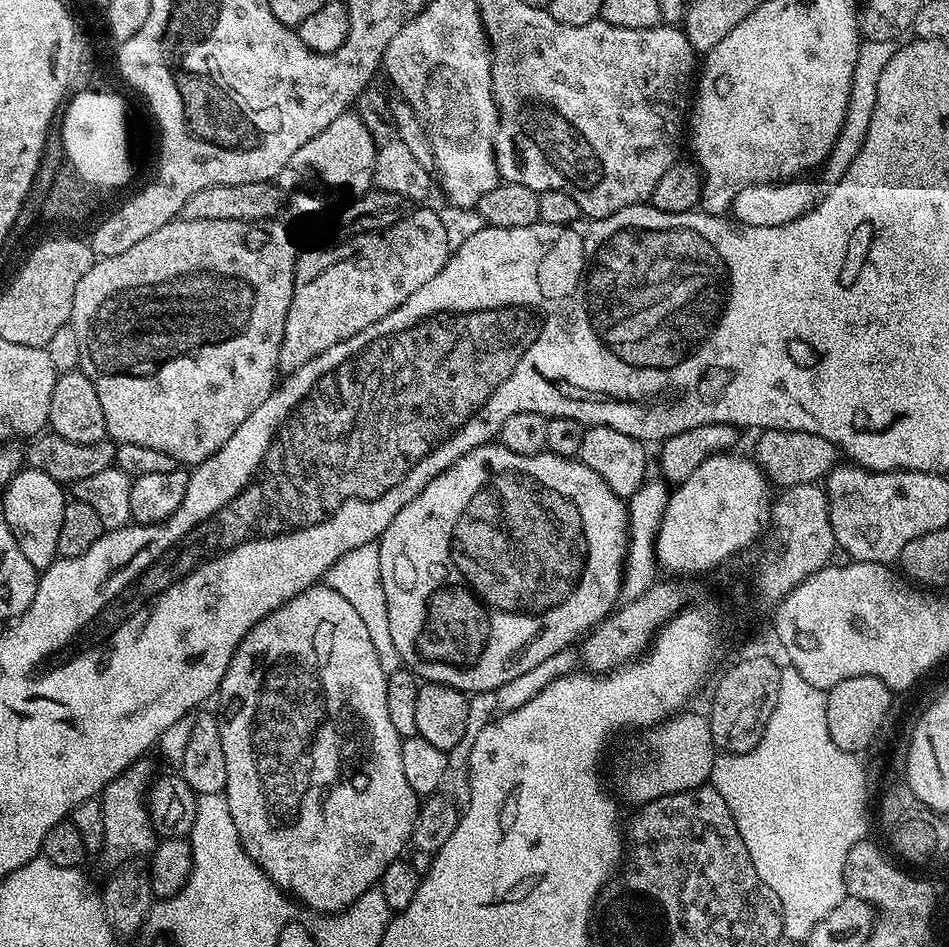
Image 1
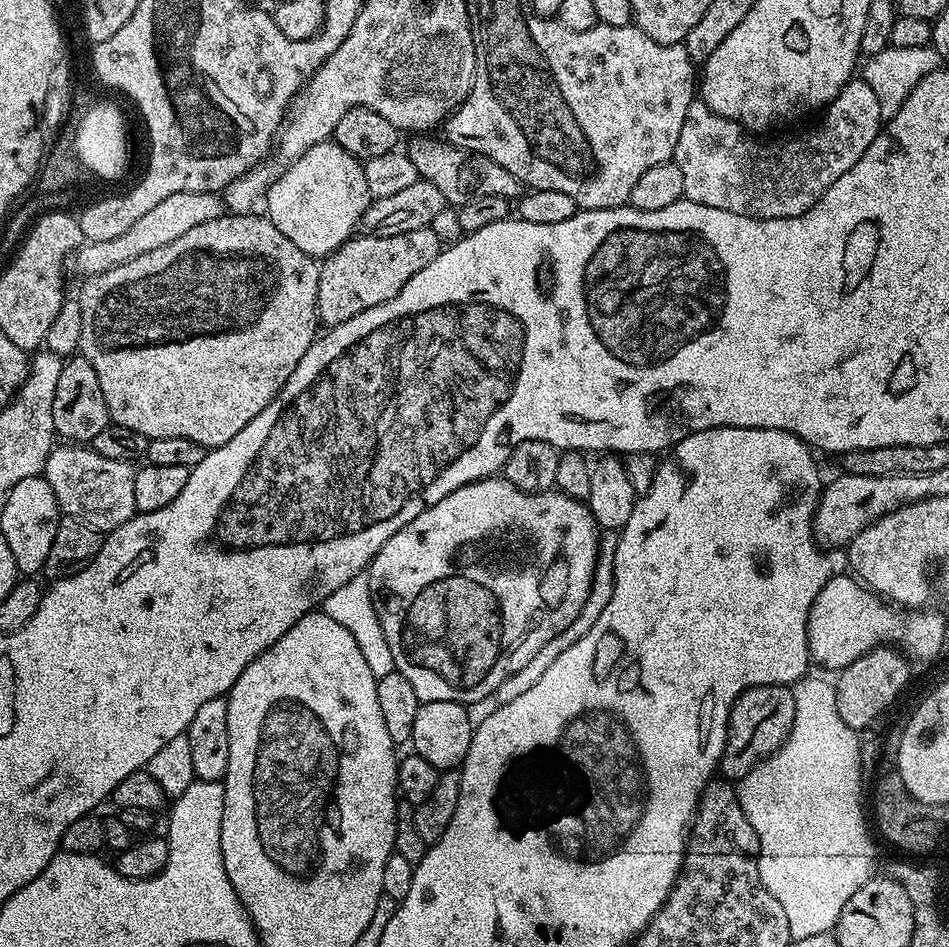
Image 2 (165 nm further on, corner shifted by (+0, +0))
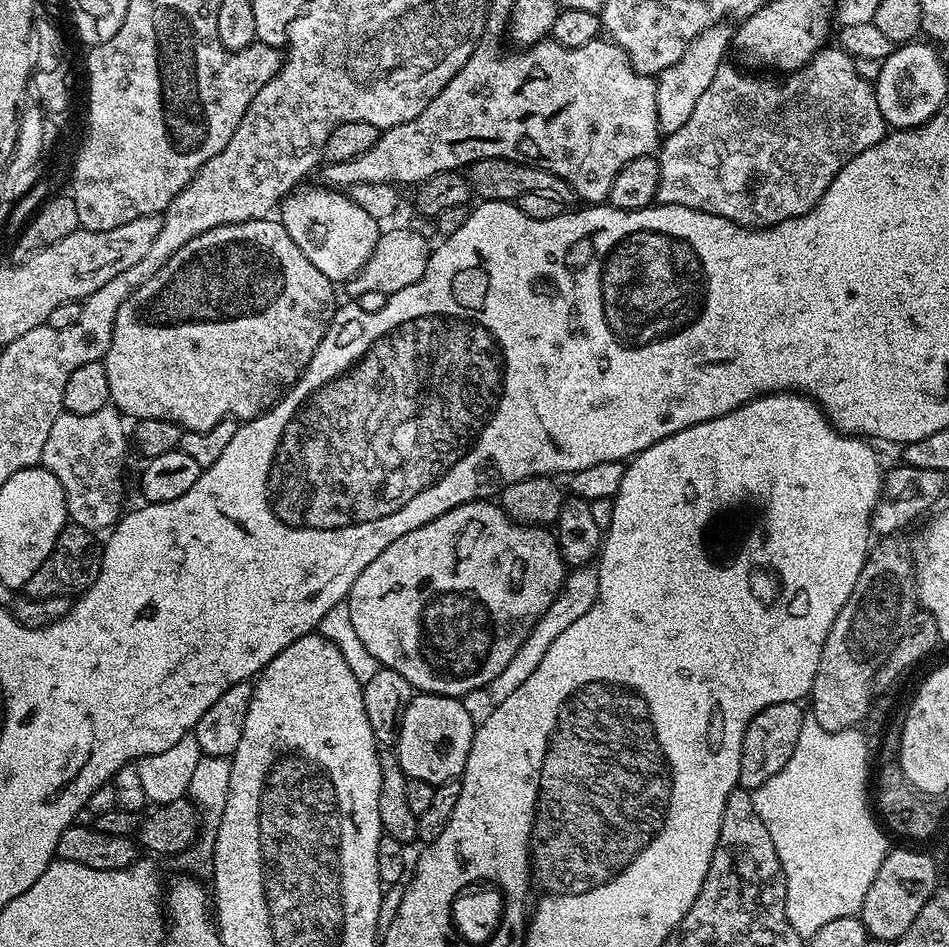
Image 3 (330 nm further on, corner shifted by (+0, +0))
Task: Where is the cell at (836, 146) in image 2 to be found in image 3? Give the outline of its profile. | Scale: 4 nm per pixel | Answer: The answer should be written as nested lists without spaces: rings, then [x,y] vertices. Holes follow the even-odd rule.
[[[825,46],[820,49],[819,52],[810,58],[808,64],[803,64],[798,72],[789,72],[787,74],[777,75],[777,80],[771,80],[771,75],[768,74],[753,74],[751,71],[743,70],[739,72],[738,69],[732,65],[732,62],[725,62],[724,65],[718,70],[718,74],[714,74],[714,79],[710,81],[709,88],[702,93],[702,98],[698,98],[698,106],[694,106],[694,114],[690,114],[690,118],[686,122],[686,126],[682,126],[682,130],[677,132],[667,133],[663,137],[662,143],[658,148],[658,159],[660,162],[660,181],[658,182],[658,190],[656,191],[656,203],[658,204],[673,204],[674,206],[686,206],[687,208],[693,208],[694,210],[702,210],[703,212],[709,212],[710,214],[718,214],[722,218],[726,218],[730,222],[739,224],[742,228],[773,228],[778,222],[786,222],[790,218],[798,218],[804,216],[810,211],[815,204],[820,201],[822,194],[826,194],[826,190],[830,186],[830,182],[834,182],[834,178],[838,174],[838,170],[842,170],[842,166],[846,162],[850,162],[850,158],[854,158],[858,154],[862,154],[862,150],[870,150],[870,146],[874,146],[881,140],[886,134],[886,125],[882,118],[882,110],[878,110],[878,98],[876,97],[876,90],[871,80],[864,80],[856,72],[856,61],[853,57],[849,56],[843,48],[839,46]]]

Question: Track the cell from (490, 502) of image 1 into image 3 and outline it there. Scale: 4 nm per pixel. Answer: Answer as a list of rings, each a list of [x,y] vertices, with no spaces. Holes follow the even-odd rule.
[[[471,500],[468,504],[458,506],[430,522],[426,522],[418,530],[410,530],[410,534],[402,534],[358,578],[354,578],[354,586],[350,586],[348,591],[347,606],[350,610],[350,622],[354,625],[354,631],[358,633],[358,639],[362,641],[362,646],[370,650],[370,654],[378,663],[390,670],[398,670],[406,682],[410,682],[417,693],[432,692],[435,696],[454,696],[463,698],[468,692],[487,689],[506,666],[510,666],[510,658],[518,654],[522,642],[530,634],[530,630],[546,614],[550,602],[554,602],[556,593],[564,587],[566,575],[566,565],[560,557],[560,545],[557,544],[555,535],[547,527],[534,524],[519,524],[517,520],[511,520],[500,507],[499,503],[488,500]]]

